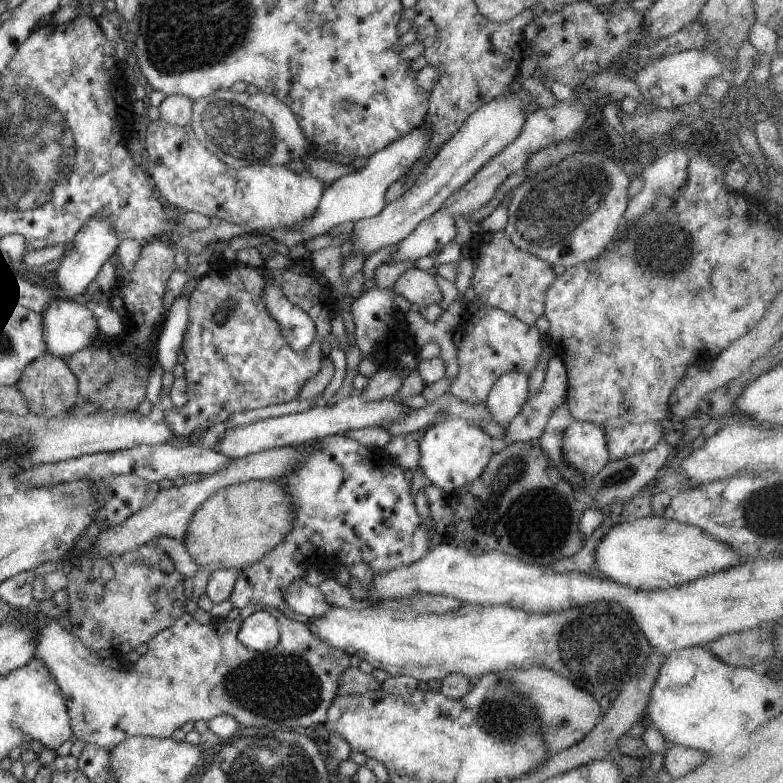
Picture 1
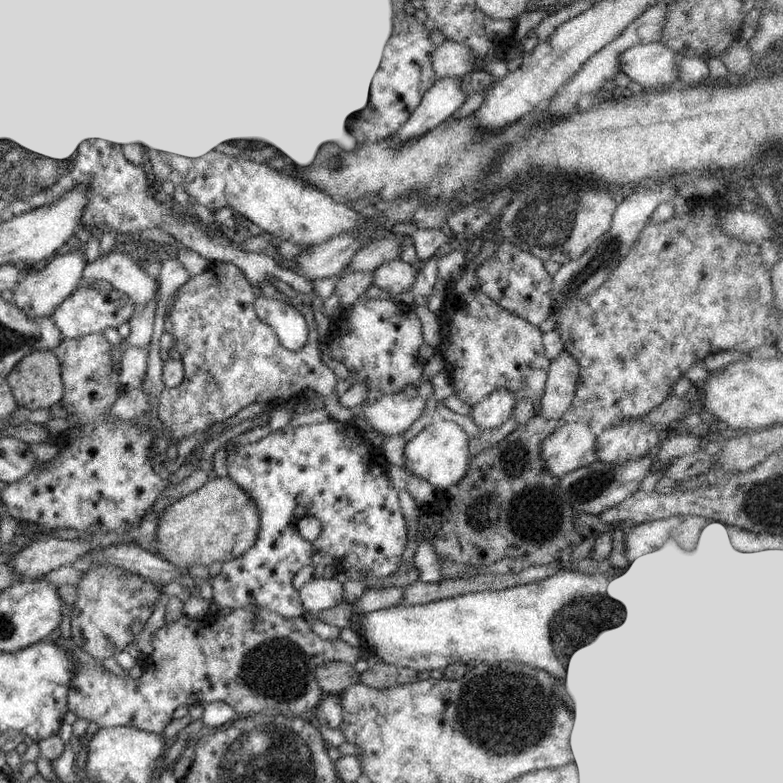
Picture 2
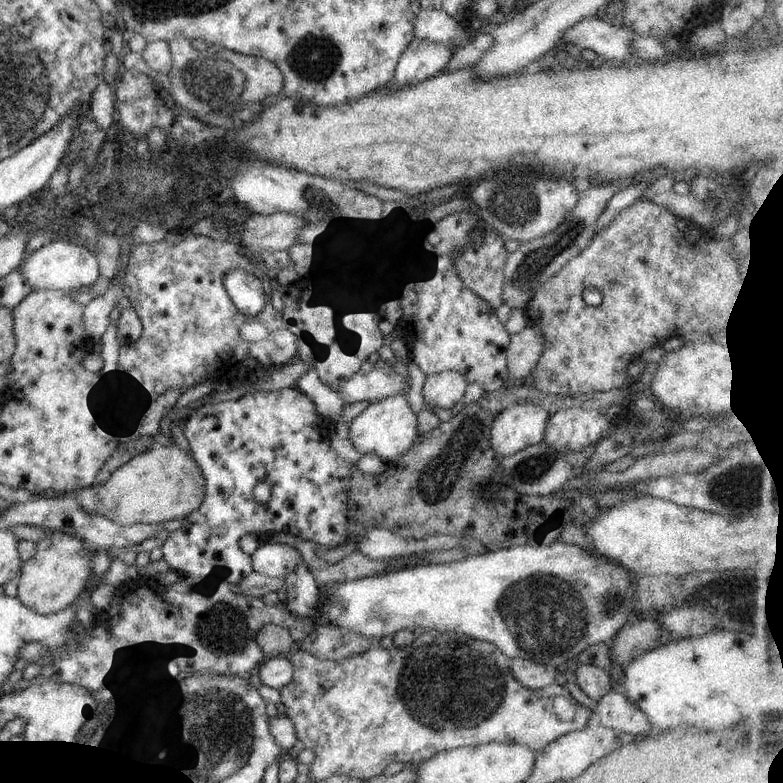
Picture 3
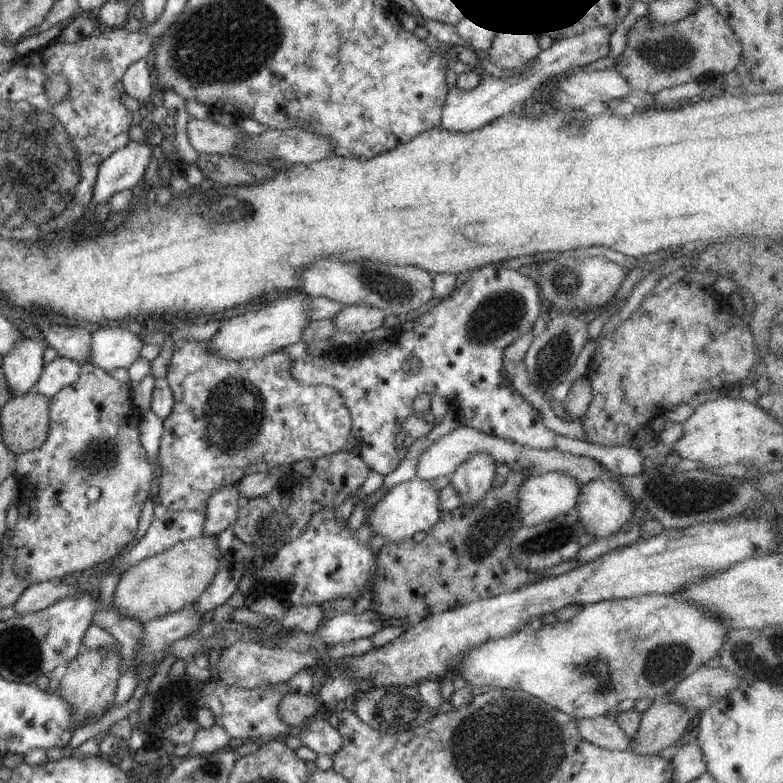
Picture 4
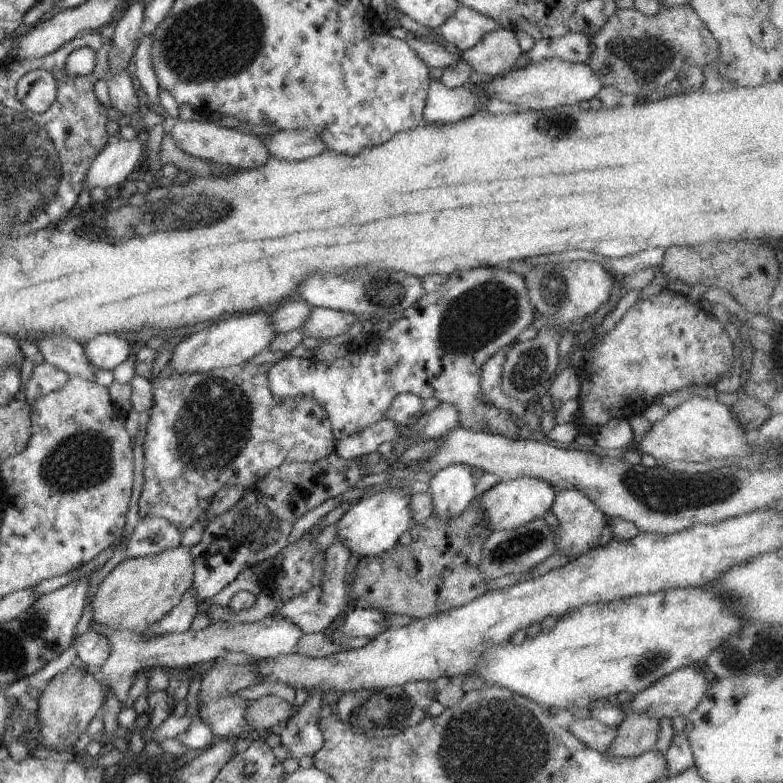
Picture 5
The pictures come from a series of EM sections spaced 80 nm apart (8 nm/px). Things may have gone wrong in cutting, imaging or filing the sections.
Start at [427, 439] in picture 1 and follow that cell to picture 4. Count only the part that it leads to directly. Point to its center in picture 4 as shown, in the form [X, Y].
[410, 507]

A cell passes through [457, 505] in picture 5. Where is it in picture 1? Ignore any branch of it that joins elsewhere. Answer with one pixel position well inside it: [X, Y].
[506, 400]

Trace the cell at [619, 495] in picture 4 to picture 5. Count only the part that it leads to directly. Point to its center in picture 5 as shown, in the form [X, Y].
[579, 523]

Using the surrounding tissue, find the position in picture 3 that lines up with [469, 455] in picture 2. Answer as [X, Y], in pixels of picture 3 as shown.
[424, 426]

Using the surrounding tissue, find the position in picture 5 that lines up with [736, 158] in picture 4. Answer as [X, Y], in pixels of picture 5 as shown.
[717, 157]

